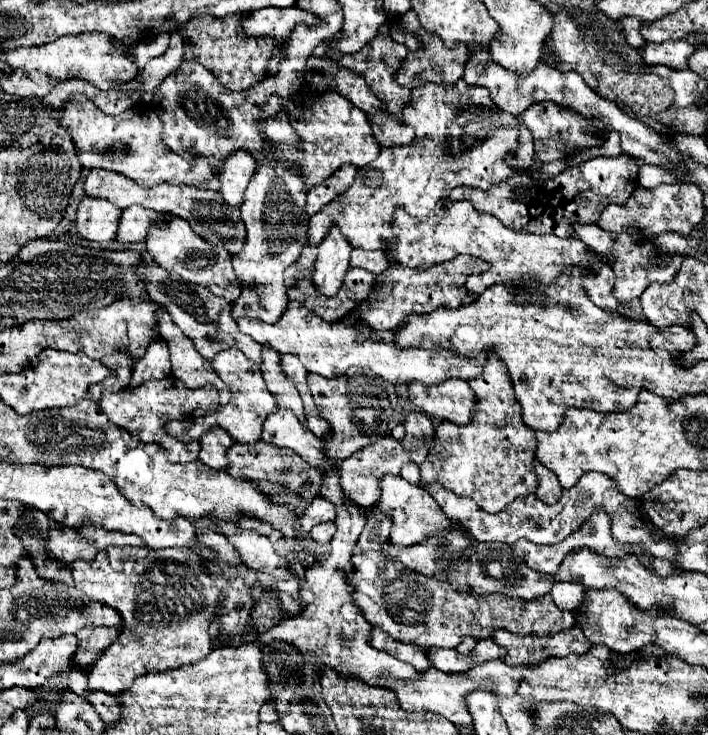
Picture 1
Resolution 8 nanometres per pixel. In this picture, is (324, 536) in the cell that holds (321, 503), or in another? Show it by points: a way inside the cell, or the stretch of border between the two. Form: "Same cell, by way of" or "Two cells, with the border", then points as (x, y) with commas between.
Two cells, with the border (310, 535), (311, 530), (317, 524), (335, 521)

